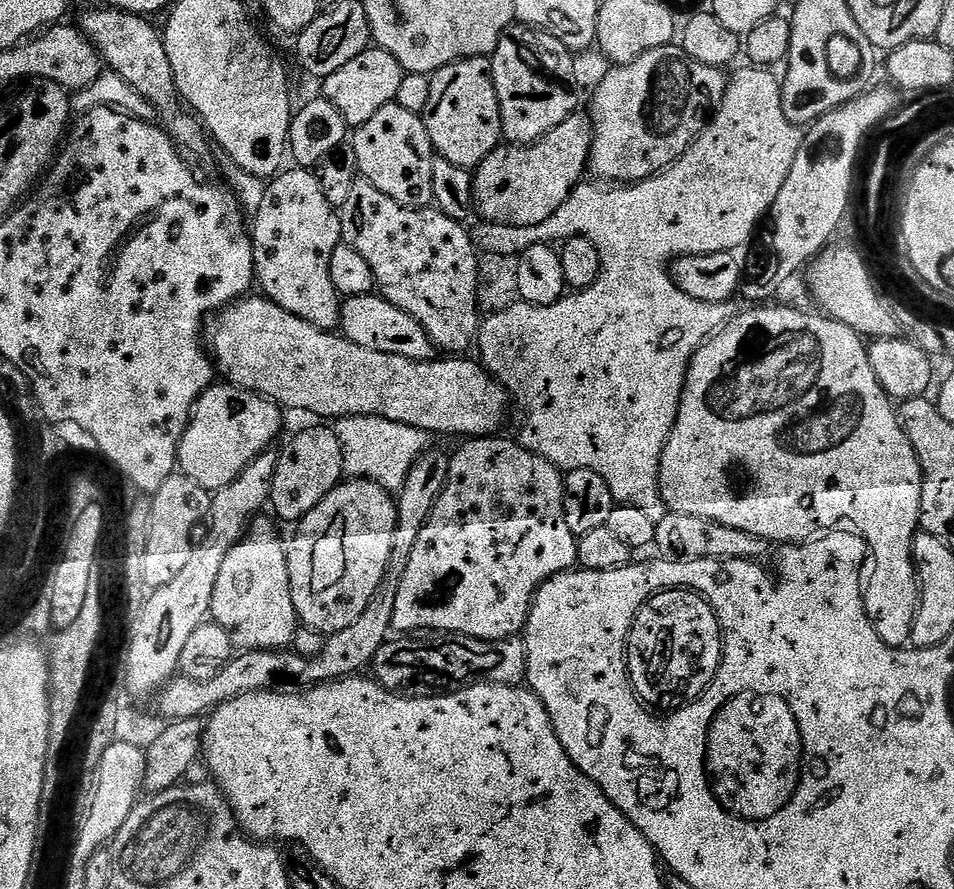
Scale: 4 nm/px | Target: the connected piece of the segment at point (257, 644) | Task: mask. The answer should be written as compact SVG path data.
M264 519L252 520L239 543L230 550L230 554L226 554L226 562L222 562L218 583L214 586L211 619L230 634L233 649L241 653L287 649L298 631L288 549L276 533L277 525L271 519Z

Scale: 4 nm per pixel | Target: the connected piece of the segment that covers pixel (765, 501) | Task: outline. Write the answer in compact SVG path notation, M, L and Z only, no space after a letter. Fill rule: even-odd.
M752 306L749 312L741 311L735 320L729 320L712 339L706 341L696 355L692 357L692 363L688 365L688 376L684 379L684 392L680 395L680 409L678 410L678 418L676 424L672 427L670 438L666 442L666 446L662 450L662 458L660 459L660 493L664 499L664 504L669 512L677 512L678 514L694 514L694 518L706 518L710 522L718 522L722 526L730 526L734 530L742 530L746 534L754 534L758 538L771 542L776 546L787 546L789 544L799 544L807 542L817 535L819 528L823 530L832 530L843 520L849 520L851 527L855 529L859 535L863 536L865 543L868 544L870 553L870 571L866 576L866 583L863 585L864 590L864 609L868 615L868 620L874 626L874 630L878 630L878 638L882 638L882 642L886 642L886 646L891 648L903 648L911 641L912 631L914 630L914 618L916 611L920 605L920 581L916 578L916 563L912 557L912 540L915 538L918 529L920 528L920 503L922 502L922 482L924 475L920 469L918 462L918 454L914 450L914 446L910 442L910 438L904 433L904 426L900 422L897 409L894 407L894 401L884 393L882 386L878 382L878 378L874 378L874 369L870 367L870 358L868 357L868 349L865 341L862 339L859 332L854 331L850 326L846 326L842 322L833 320L831 316L823 314L815 314L811 316L808 312L799 312L796 308L768 308L772 306ZM734 465L743 472L748 474L749 478L754 482L746 492L743 490L731 490L728 488L728 483L731 481L728 475L728 468Z

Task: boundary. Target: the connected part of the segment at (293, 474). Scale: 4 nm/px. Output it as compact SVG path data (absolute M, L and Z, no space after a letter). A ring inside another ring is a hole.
M331 427L302 429L284 449L279 449L276 458L276 469L268 495L270 508L276 511L275 519L293 522L303 520L344 479L342 446L335 431Z

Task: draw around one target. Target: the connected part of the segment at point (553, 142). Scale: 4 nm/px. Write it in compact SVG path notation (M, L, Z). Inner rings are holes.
M584 110L572 112L550 134L523 146L495 148L474 169L472 203L485 221L514 226L538 226L570 198L577 184L585 179L592 153L592 121ZM540 156L540 164L536 161Z

